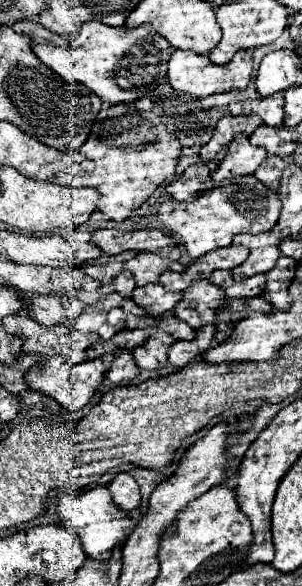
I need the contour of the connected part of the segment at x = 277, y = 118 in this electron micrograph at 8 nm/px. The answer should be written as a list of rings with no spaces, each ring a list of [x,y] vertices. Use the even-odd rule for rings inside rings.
[[[275,93],[275,97],[259,97],[251,101],[241,101],[233,111],[235,113],[253,113],[259,115],[267,125],[283,125],[283,95]]]

